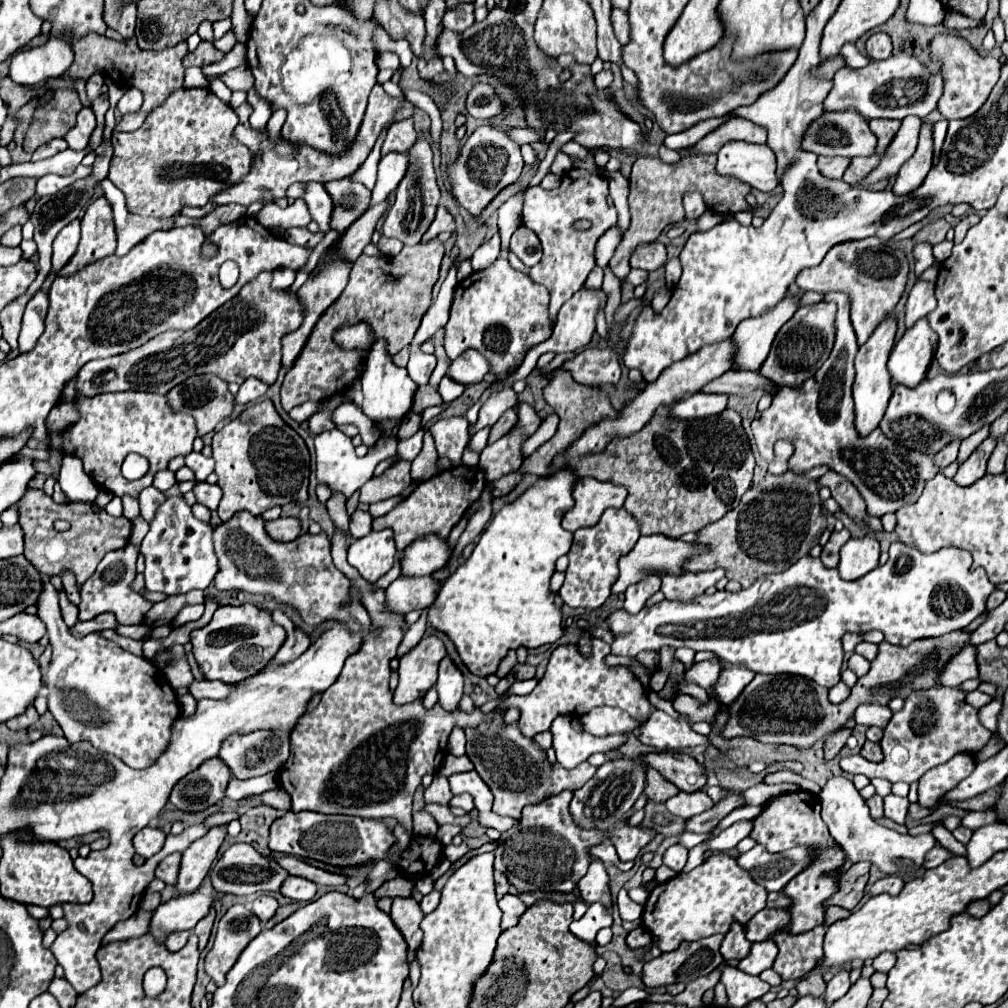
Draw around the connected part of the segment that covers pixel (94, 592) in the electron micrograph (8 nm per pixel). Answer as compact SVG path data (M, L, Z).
M131 543L103 557L103 561L97 565L95 575L91 575L81 587L83 591L81 591L81 605L79 605L79 621L89 621L105 611L111 611L121 625L139 625L143 621L143 615L151 609L151 603L131 589L131 583L135 579L137 557L139 557L139 547Z

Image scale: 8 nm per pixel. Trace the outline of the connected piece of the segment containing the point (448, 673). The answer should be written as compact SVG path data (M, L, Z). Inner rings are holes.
M445 657L439 665L439 679L437 679L437 695L439 705L447 711L459 709L459 701L463 697L463 675L453 665L449 657Z

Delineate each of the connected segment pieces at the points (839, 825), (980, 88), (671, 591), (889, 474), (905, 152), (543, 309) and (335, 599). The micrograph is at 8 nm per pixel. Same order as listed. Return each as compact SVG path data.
M845 777L829 779L823 791L819 793L819 799L821 799L821 817L827 823L831 837L835 839L837 845L843 847L843 851L853 863L871 861L883 873L891 875L899 871L899 867L895 865L897 859L911 859L913 863L921 865L925 859L925 853L937 845L931 833L911 837L911 835L899 835L897 831L889 831L887 827L877 825L869 815L869 807L865 805L865 799L859 795L853 783Z
M937 35L931 41L931 57L941 63L945 75L945 91L939 101L939 113L945 119L965 119L981 109L999 79L999 59L983 59L965 39L955 35Z
M713 569L713 571L703 571L703 573L663 575L661 577L661 591L663 591L665 599L691 601L691 599L703 595L705 589L714 586L723 577L725 577L724 569Z
M827 293L825 299L837 303L835 347L823 367L811 379L807 379L801 389L781 387L773 395L771 407L767 411L761 411L753 419L751 429L757 441L757 449L765 461L771 461L775 441L787 439L795 445L795 453L789 459L791 471L801 473L817 465L827 465L831 471L837 471L839 475L855 483L857 491L867 503L867 513L871 517L897 513L903 505L911 505L911 501L917 501L925 489L925 483L941 469L935 465L933 455L903 449L901 445L895 445L891 439L887 439L881 429L875 429L863 439L859 437L853 423L855 413L851 401L851 385L855 377L853 359L859 351L849 319L851 299L847 297L847 293Z
M905 117L901 121L901 129L897 131L893 143L887 147L887 151L881 155L881 165L863 181L865 185L873 185L881 179L887 179L891 175L897 175L899 167L915 153L917 147L917 137L921 129L921 119L919 117Z
M499 255L493 265L483 271L475 271L463 279L455 289L451 317L447 321L443 347L451 361L468 349L479 351L491 361L491 373L503 375L515 369L523 355L547 337L551 337L549 321L549 291L537 285L529 275L515 271L505 255Z
M243 511L243 513L237 513L231 521L221 523L213 531L213 541L215 541L215 549L217 549L217 559L219 559L219 573L215 577L215 587L219 591L237 589L237 591L245 591L245 593L271 595L275 601L295 607L305 623L319 625L325 619L339 619L353 631L369 631L371 619L361 603L359 605L349 603L349 605L341 607L341 599L347 599L347 595L349 595L349 579L339 569L335 569L333 559L331 559L331 543L325 533L319 533L319 535L305 533L303 537L299 537L295 541L277 543L267 537L261 517L253 517Z

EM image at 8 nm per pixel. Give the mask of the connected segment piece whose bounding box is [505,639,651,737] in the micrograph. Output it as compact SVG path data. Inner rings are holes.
M593 639L593 657L583 659L577 647L557 647L547 663L545 677L537 683L537 687L525 697L509 697L505 701L507 707L519 707L521 733L527 737L535 737L551 727L557 715L583 715L593 707L609 705L627 711L631 717L647 715L651 711L651 703L639 679L627 667L609 667L605 657L611 655L611 649L605 641Z

